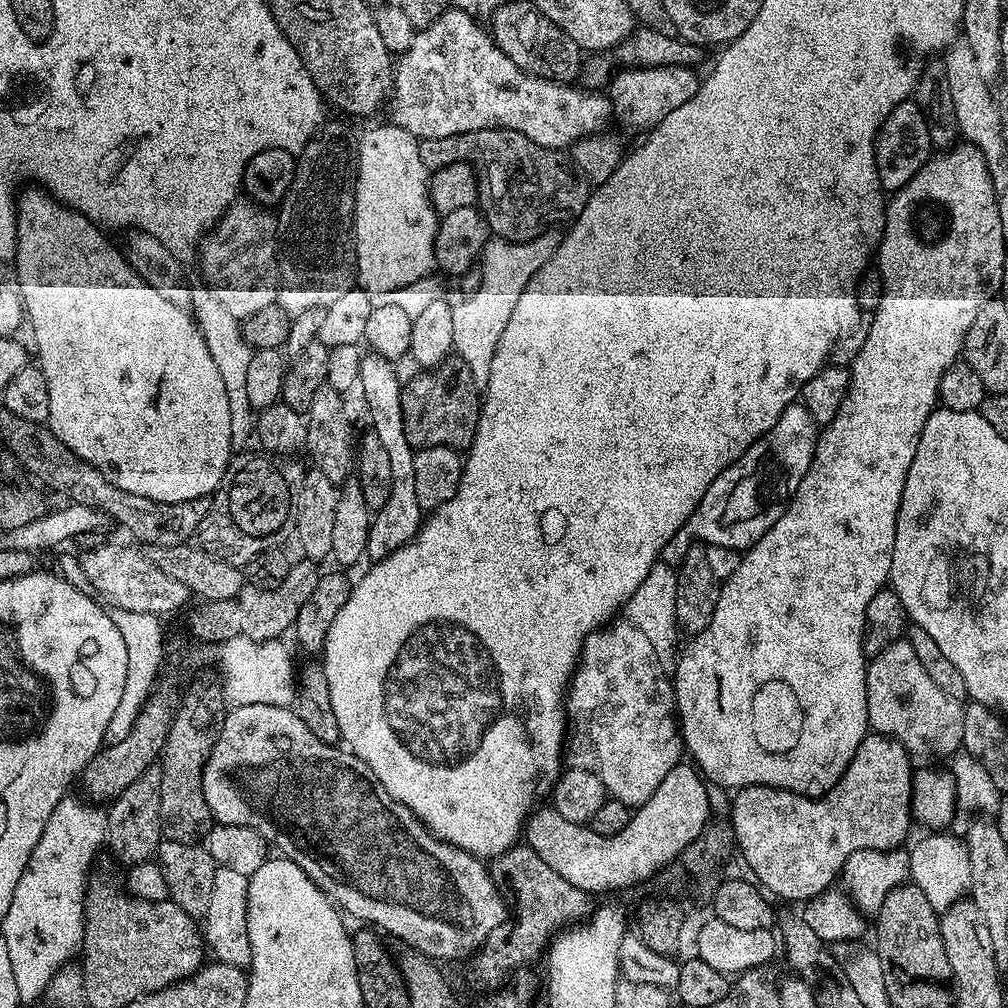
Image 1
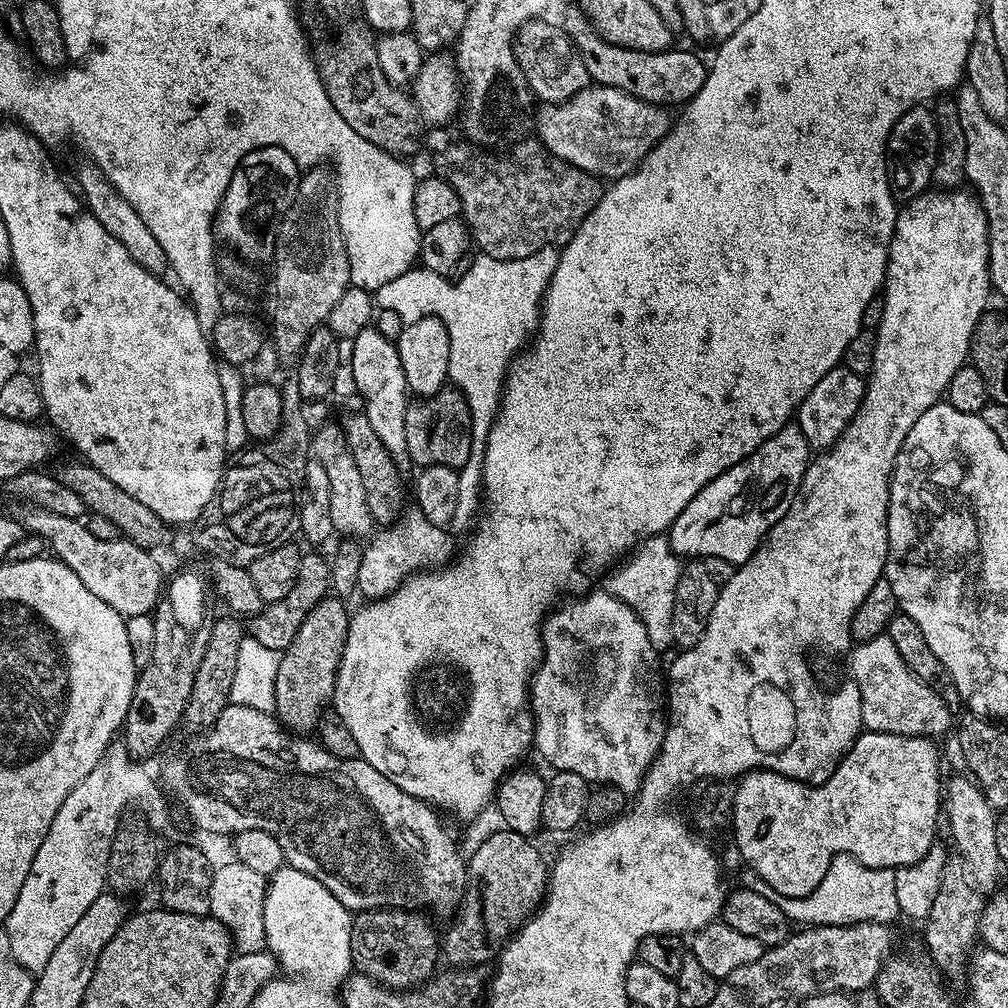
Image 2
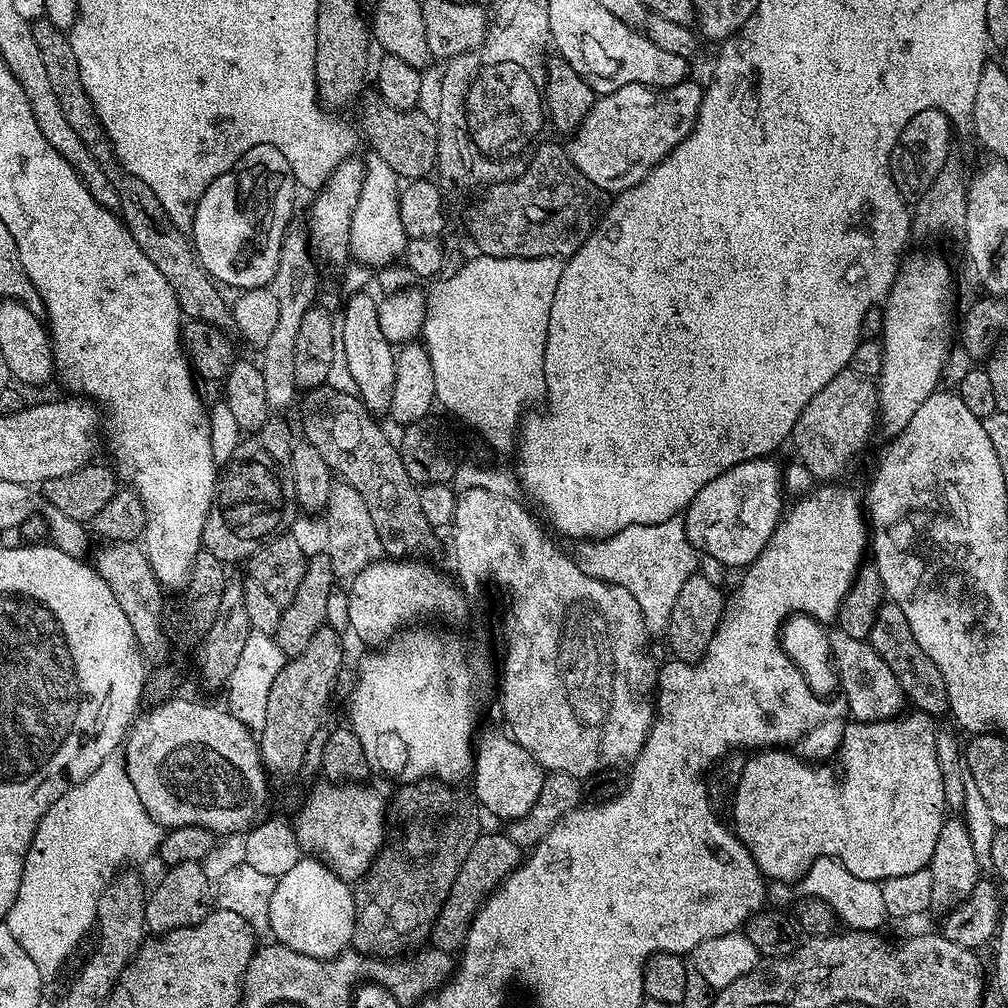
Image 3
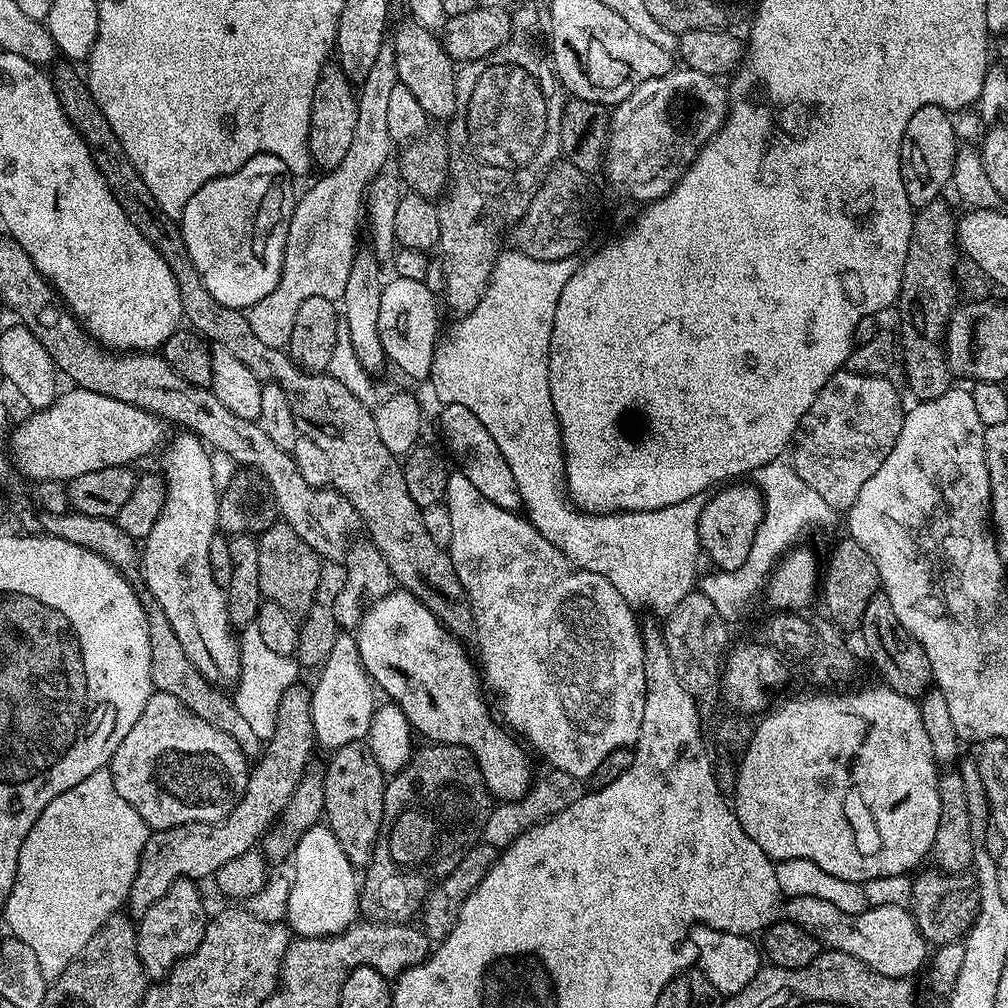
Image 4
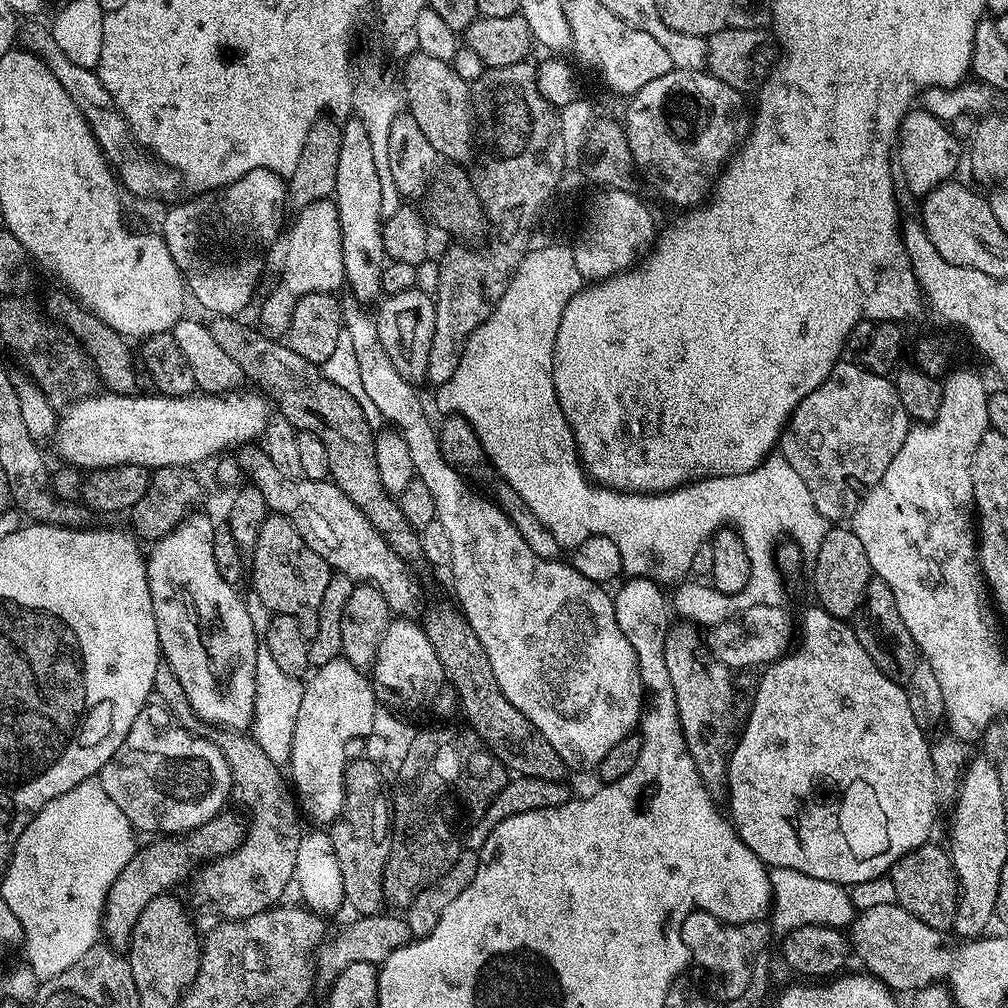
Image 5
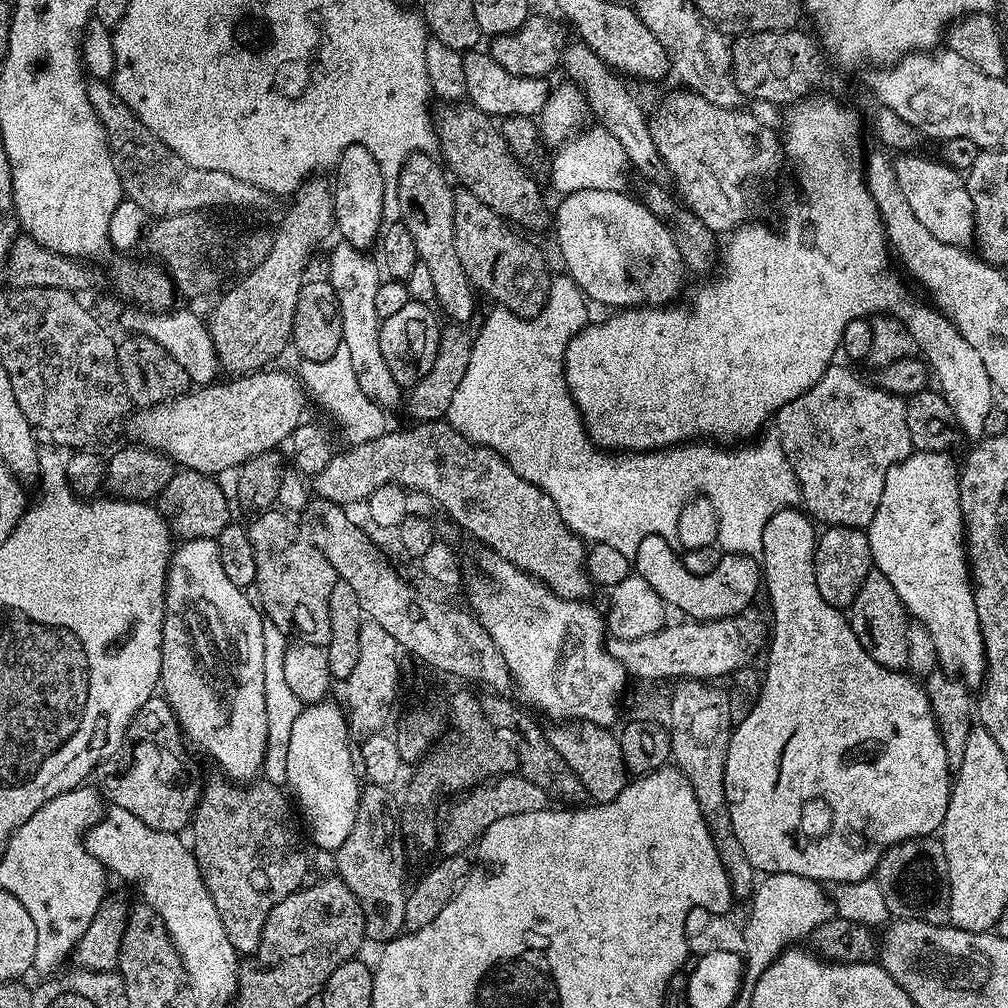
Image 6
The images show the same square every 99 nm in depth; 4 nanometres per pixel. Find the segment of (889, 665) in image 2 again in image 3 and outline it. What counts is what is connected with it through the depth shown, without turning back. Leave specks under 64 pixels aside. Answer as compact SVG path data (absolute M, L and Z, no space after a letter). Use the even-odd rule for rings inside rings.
M839 628L828 633L829 644L838 671L839 687L848 703L849 715L859 723L895 719L903 713L906 697L890 666L865 640L850 638Z

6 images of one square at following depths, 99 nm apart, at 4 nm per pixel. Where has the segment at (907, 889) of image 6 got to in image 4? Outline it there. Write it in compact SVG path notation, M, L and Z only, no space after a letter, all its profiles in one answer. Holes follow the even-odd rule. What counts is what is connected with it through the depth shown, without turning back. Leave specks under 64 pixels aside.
M939 870L931 871L915 873L910 911L916 920L918 930L929 945L954 943L972 927L976 912L980 909L980 893L975 883L963 875L945 874Z

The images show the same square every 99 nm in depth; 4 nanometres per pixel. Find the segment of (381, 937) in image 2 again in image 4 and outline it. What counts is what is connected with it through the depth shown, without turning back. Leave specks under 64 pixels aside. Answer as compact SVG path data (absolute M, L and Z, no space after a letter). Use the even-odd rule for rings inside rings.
M431 742L425 743L423 745L425 748L417 747L415 751L412 753L412 758L409 760L408 765L406 765L404 768L401 768L399 772L395 773L385 783L384 786L384 822L382 825L382 831L380 834L380 839L376 842L376 849L374 850L374 854L372 855L372 862L368 865L366 871L363 873L362 876L362 891L360 892L360 907L363 909L363 911L366 913L369 912L369 917L375 918L377 921L384 922L387 921L389 918L395 918L397 921L404 922L407 921L409 918L408 916L412 916L415 914L417 915L418 909L421 907L422 901L427 897L429 891L436 887L437 884L440 883L441 880L444 880L446 877L448 877L449 874L454 870L454 866L458 866L458 862L462 862L462 858L467 854L467 852L474 847L474 845L477 843L478 837L483 833L484 827L486 826L486 822L490 818L490 814L492 813L492 809L494 807L494 798L490 793L488 793L488 787L486 786L486 782L484 781L484 778L482 776L482 770L478 766L478 762L475 758L472 756L472 751L469 748L463 748L462 746L458 746L457 744L433 744Z

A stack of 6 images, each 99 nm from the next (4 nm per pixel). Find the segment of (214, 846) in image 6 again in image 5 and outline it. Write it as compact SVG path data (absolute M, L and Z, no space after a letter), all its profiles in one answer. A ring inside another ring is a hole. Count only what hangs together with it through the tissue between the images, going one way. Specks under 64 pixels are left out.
M161 663L154 674L154 692L159 703L172 713L176 723L190 734L214 742L214 746L222 750L232 771L231 799L237 800L248 811L244 841L233 852L217 856L203 869L205 894L212 899L213 906L221 912L224 920L249 920L254 914L277 907L286 882L295 877L302 835L298 801L285 773L284 776L280 773L283 772L281 765L270 762L262 746L258 746L247 731L218 728L200 719L194 706L190 706L190 698L186 698L186 690L182 690L182 682L178 682L169 664Z

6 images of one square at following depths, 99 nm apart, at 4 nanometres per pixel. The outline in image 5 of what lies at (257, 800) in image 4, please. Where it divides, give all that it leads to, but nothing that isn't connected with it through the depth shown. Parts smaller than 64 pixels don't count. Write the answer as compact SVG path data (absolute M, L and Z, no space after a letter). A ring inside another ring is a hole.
M227 815L215 816L210 822L192 829L184 834L168 834L156 838L153 844L137 847L134 858L126 862L126 870L114 878L114 886L110 886L110 894L106 894L104 917L100 920L100 930L107 947L117 950L127 949L134 922L138 922L138 914L154 902L154 898L165 895L175 884L180 884L188 876L188 860L192 864L203 865L217 856L225 856L234 851L244 841L245 825L236 820L227 820Z

